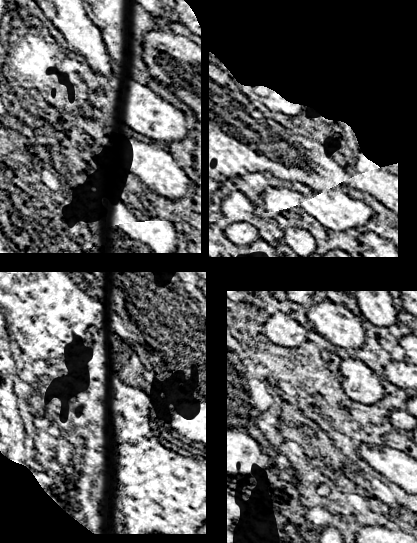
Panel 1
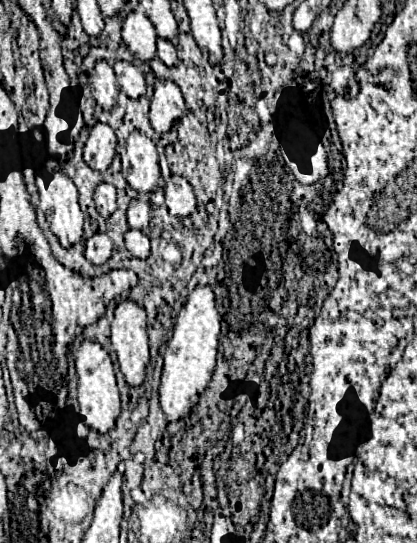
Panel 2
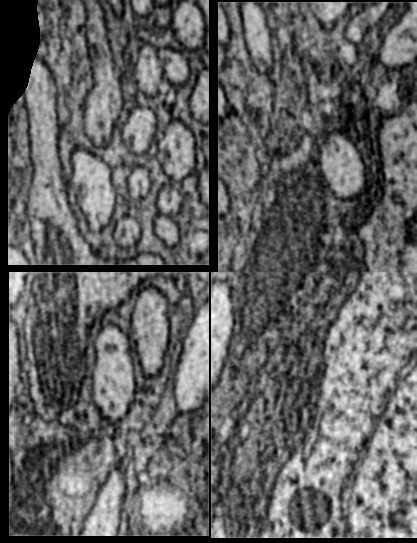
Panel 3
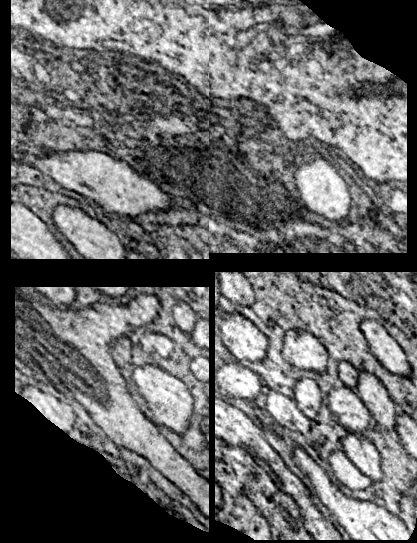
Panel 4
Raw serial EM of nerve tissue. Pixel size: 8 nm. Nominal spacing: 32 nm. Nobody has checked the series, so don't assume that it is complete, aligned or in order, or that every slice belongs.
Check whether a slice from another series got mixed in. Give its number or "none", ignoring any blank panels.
none

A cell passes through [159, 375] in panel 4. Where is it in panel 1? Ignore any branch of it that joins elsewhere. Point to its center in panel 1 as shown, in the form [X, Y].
[337, 211]

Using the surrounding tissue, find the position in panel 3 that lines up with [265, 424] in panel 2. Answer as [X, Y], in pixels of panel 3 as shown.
[271, 422]

